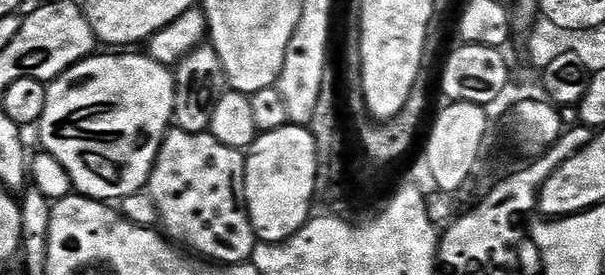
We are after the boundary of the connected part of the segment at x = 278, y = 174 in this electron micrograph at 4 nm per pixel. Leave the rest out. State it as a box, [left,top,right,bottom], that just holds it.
[245,122,318,244]

